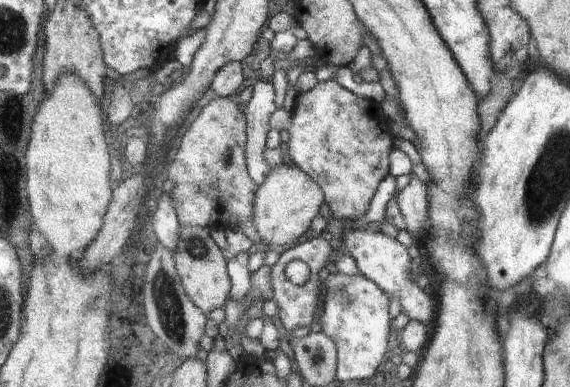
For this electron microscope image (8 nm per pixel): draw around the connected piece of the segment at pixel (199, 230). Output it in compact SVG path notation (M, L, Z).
M179 224L173 257L186 293L202 313L207 314L208 311L225 305L228 289L231 286L227 272L227 259L212 239L210 228Z

